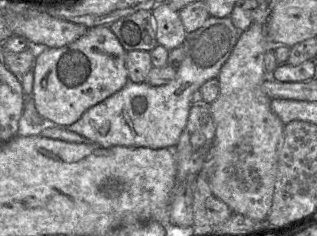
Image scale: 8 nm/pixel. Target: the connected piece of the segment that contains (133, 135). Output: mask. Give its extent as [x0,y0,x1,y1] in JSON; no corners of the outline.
[66,16,242,148]

